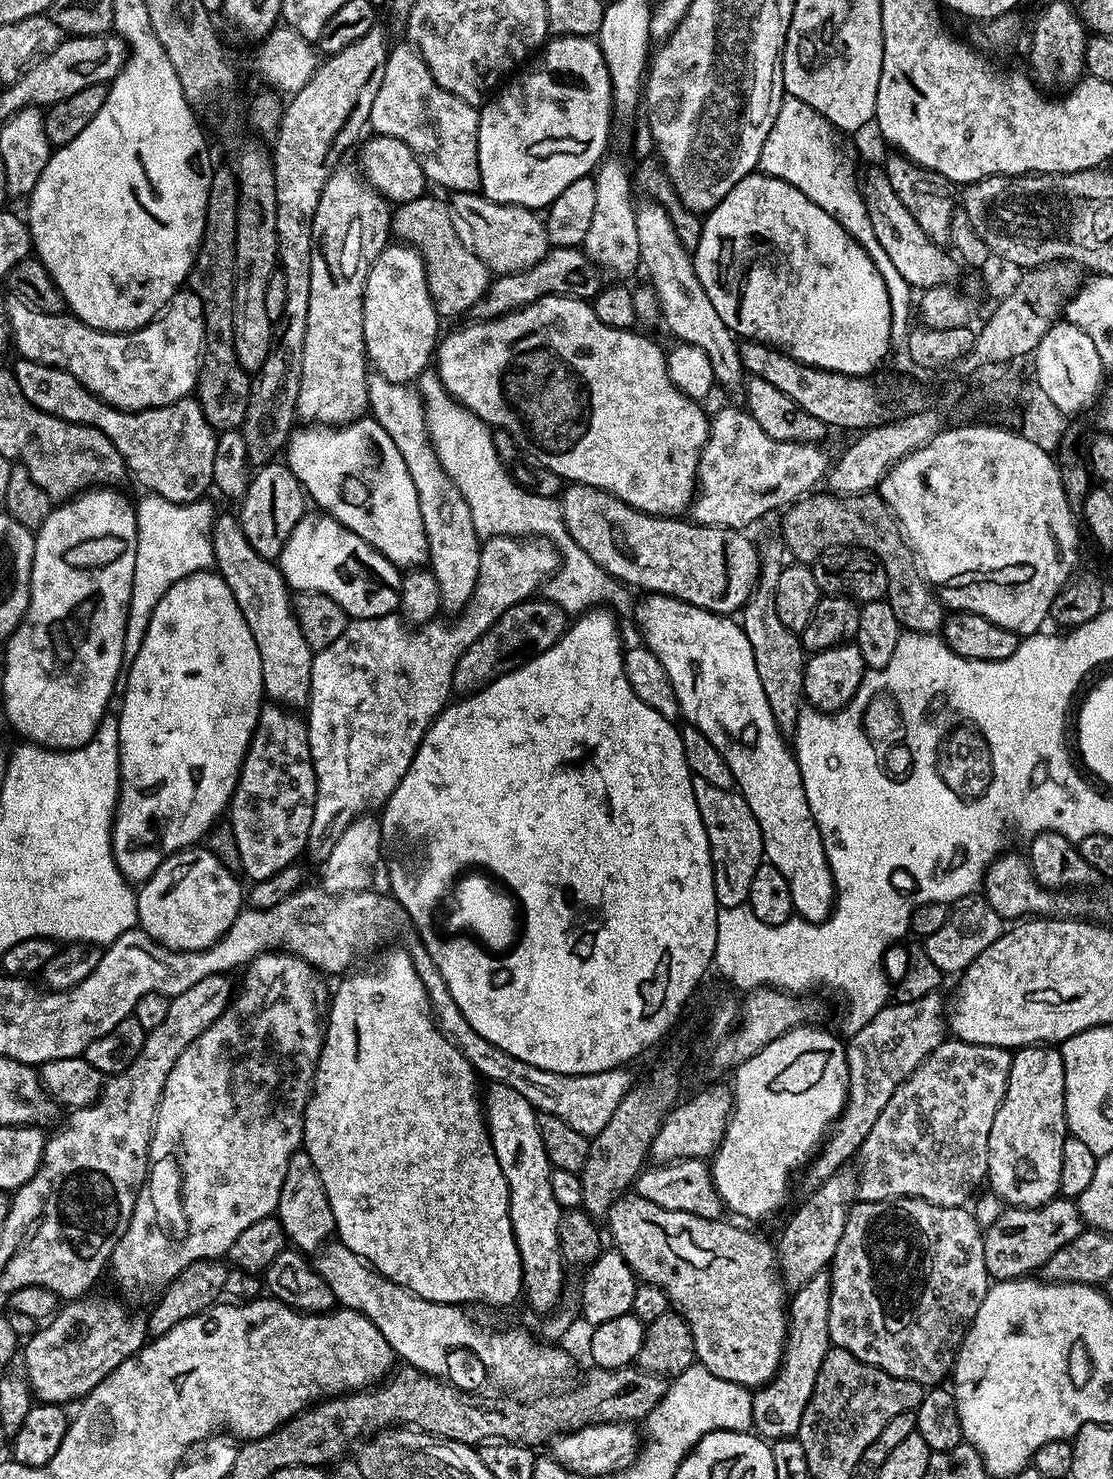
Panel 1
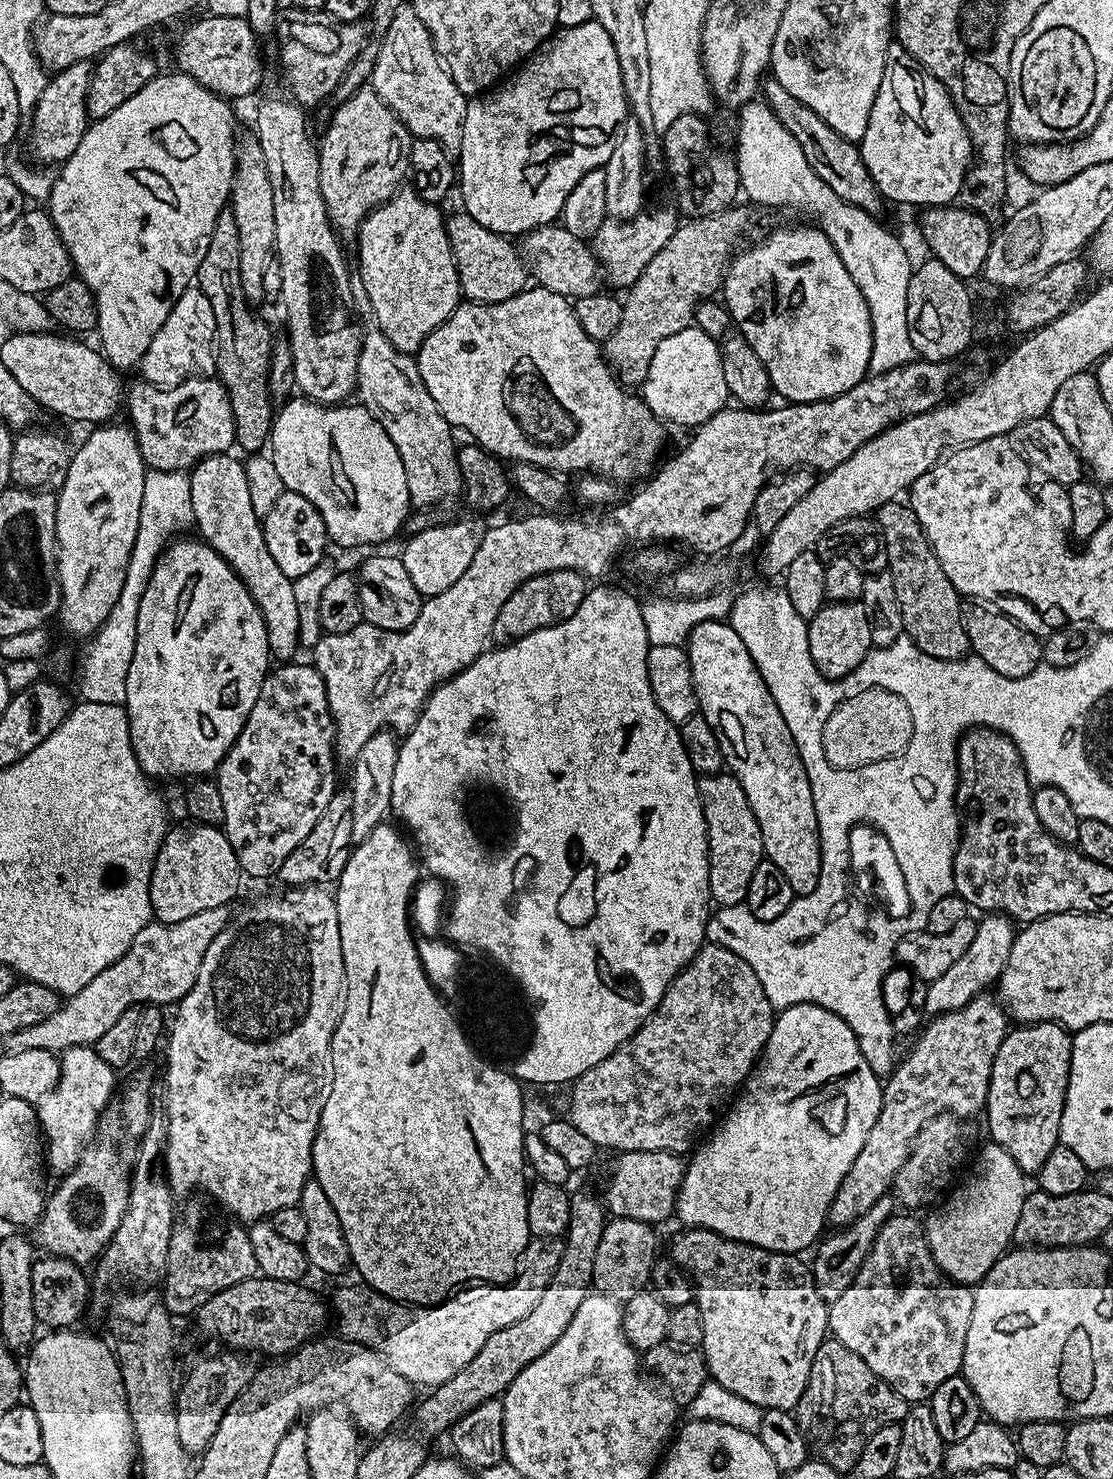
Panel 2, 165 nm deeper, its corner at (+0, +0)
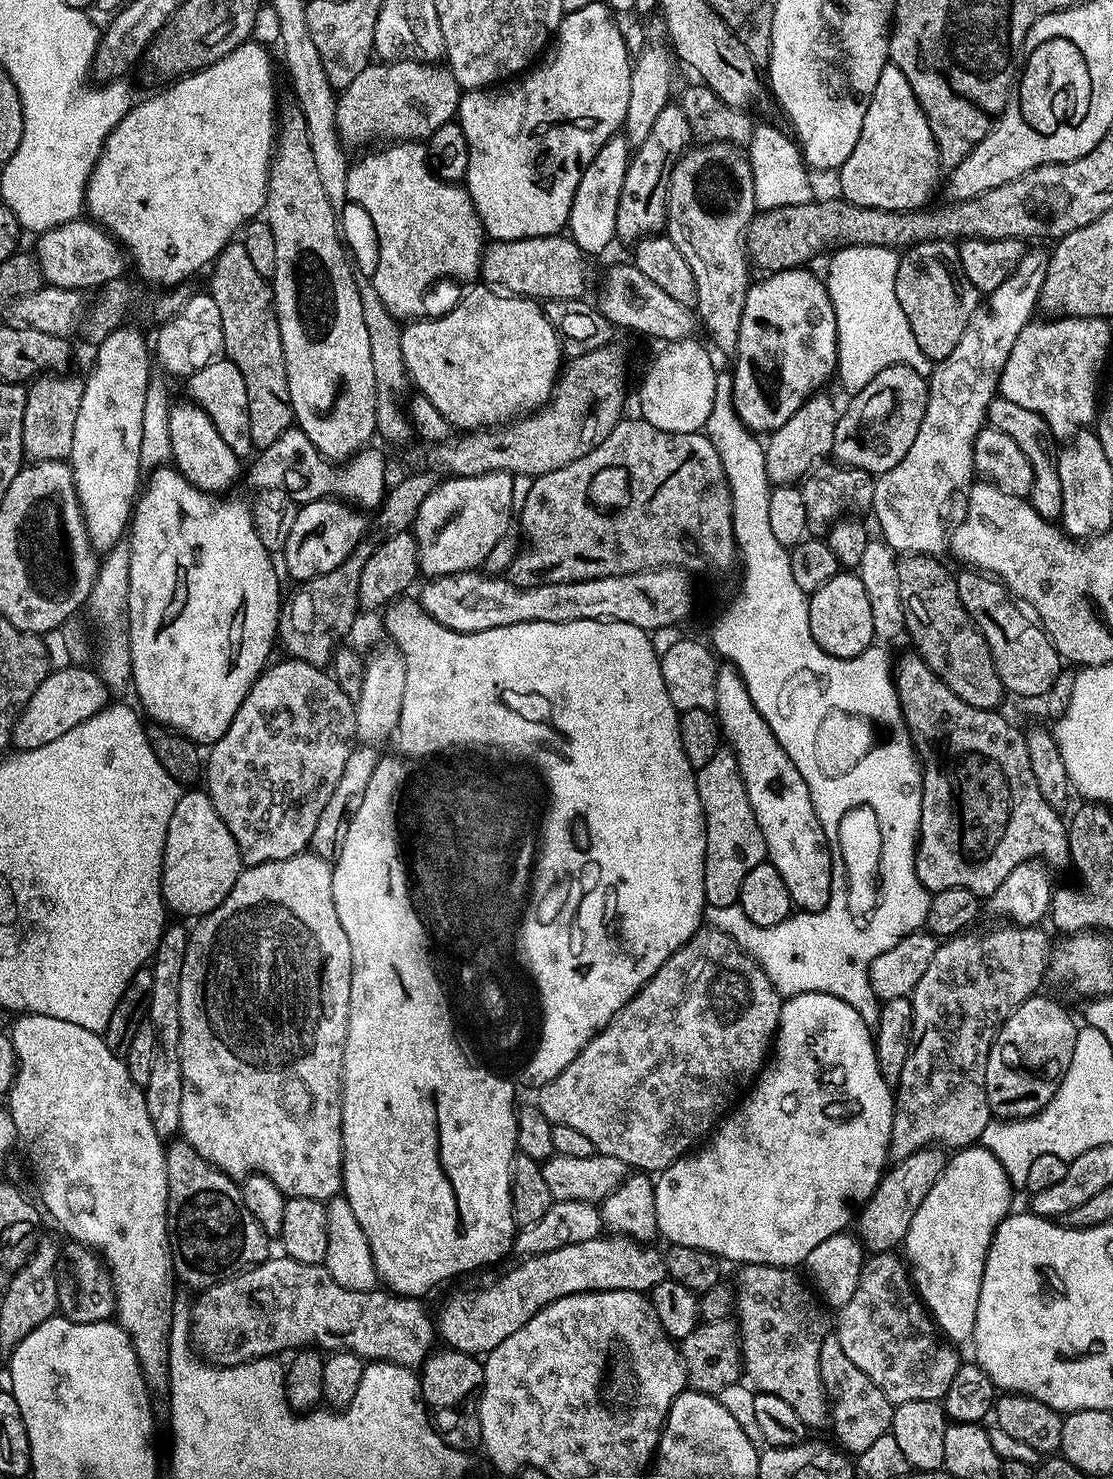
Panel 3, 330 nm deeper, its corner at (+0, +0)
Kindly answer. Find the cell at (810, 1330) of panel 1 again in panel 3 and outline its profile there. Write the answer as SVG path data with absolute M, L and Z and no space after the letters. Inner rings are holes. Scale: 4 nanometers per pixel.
M929 1146L919 1148L914 1154L895 1161L885 1171L872 1197L864 1201L859 1209L858 1219L854 1224L860 1243L869 1253L891 1252L903 1245L910 1230L910 1222L914 1222L914 1214L918 1214L918 1206L922 1206L926 1194L930 1194L930 1186L934 1186L938 1174L947 1166L945 1149Z

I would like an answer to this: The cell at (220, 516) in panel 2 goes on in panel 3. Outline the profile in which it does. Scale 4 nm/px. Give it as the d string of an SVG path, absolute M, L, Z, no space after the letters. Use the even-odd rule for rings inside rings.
M185 402L185 404L173 403L168 410L168 421L170 422L170 446L172 447L172 460L177 472L180 472L187 478L195 488L201 488L209 494L224 494L228 487L236 480L236 475L240 472L241 457L234 454L234 450L230 450L230 446L226 446L226 442L222 442L222 434L218 434L218 430L214 426L214 422L210 422L207 414L198 407L197 404Z

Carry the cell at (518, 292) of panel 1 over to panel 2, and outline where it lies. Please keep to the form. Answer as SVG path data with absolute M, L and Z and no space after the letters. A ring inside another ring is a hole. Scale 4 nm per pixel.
M652 208L640 212L629 220L605 219L604 224L594 233L590 241L592 253L605 281L608 280L616 288L627 290L634 282L638 282L638 274L646 270L650 258L670 242L678 223L678 212L672 208Z

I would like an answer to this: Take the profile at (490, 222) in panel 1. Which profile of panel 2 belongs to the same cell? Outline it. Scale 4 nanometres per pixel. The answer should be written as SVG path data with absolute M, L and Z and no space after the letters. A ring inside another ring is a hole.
M559 223L543 224L542 227L527 233L522 243L523 255L531 265L531 275L539 287L569 298L590 296L601 291L602 273L596 262L596 255L585 241L570 234L570 230L566 230Z

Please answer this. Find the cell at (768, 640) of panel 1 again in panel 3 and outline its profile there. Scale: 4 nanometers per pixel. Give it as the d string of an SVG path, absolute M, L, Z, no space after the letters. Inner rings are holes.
M824 394L809 396L794 414L782 426L778 426L775 432L767 437L764 444L766 454L766 474L768 482L773 486L795 485L804 480L831 453L834 446L834 430L838 417L838 405Z

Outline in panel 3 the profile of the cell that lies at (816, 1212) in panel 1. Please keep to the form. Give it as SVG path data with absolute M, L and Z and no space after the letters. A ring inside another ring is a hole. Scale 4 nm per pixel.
M1001 924L1004 924L1001 928L992 928L989 932L969 930L945 939L937 947L930 966L926 966L926 974L922 974L918 986L914 986L910 997L914 1010L912 1049L906 1066L902 1066L900 1083L894 1088L892 1143L888 1146L888 1155L893 1161L932 1145L948 1150L975 1145L993 1119L986 1098L986 1062L992 1043L1006 1018L1014 1014L1022 1002L1041 991L1040 983L1046 980L1050 955L1050 939L1043 927Z

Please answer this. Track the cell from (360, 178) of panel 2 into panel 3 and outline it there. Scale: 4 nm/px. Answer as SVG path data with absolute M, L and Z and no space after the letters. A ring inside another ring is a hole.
M389 60L369 62L366 70L350 82L339 93L336 101L336 129L340 132L340 143L349 149L371 140L380 142L424 142L438 130L438 126L449 123L460 111L462 89L449 68L440 62L423 60Z

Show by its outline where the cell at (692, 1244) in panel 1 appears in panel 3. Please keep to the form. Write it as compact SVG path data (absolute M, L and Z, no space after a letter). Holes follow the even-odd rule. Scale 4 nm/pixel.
M769 1264L743 1265L740 1281L735 1281L736 1307L735 1319L740 1330L740 1350L742 1353L742 1372L759 1391L769 1392L782 1402L790 1402L804 1427L815 1430L829 1423L828 1397L824 1394L824 1383L820 1377L820 1355L822 1342L830 1334L830 1316L817 1293L807 1283L803 1284L792 1268L779 1268Z

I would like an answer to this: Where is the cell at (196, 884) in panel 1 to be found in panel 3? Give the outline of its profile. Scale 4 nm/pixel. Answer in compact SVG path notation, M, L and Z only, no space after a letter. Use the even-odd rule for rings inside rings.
M207 791L188 792L185 796L183 793L176 801L174 814L170 814L160 867L160 894L164 898L165 909L191 918L205 916L222 906L241 871L238 846L214 810Z

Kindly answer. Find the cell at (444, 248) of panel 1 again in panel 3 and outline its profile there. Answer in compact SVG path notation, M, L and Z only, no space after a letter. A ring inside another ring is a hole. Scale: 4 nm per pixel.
M567 235L539 236L525 240L492 240L480 255L480 276L485 285L514 296L527 296L537 302L578 300L588 288L586 254Z

